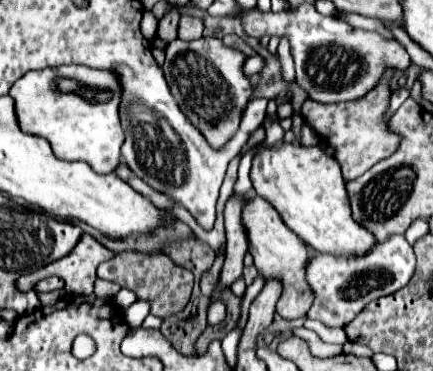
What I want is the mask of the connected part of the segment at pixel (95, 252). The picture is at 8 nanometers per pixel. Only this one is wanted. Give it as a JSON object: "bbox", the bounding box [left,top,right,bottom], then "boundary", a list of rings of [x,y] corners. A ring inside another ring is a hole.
{"bbox":[17,233,115,295],"boundary":[[[83,233],[79,243],[75,245],[75,249],[65,255],[63,259],[57,259],[29,275],[25,275],[23,279],[19,279],[17,287],[21,291],[29,291],[31,287],[35,287],[41,279],[47,279],[51,275],[57,275],[65,281],[65,291],[67,293],[77,293],[77,295],[91,295],[93,293],[93,283],[97,279],[97,267],[103,261],[113,259],[115,253],[109,251],[107,247],[103,247],[97,239],[93,239],[91,235]]]}

